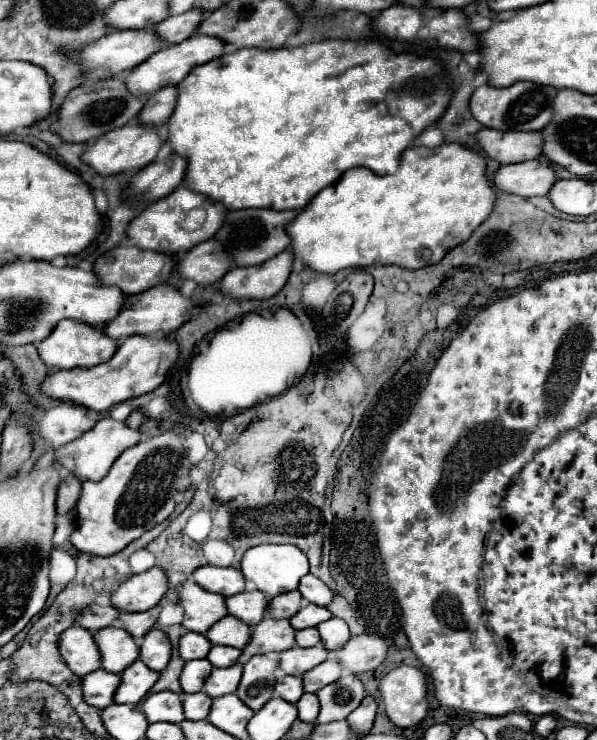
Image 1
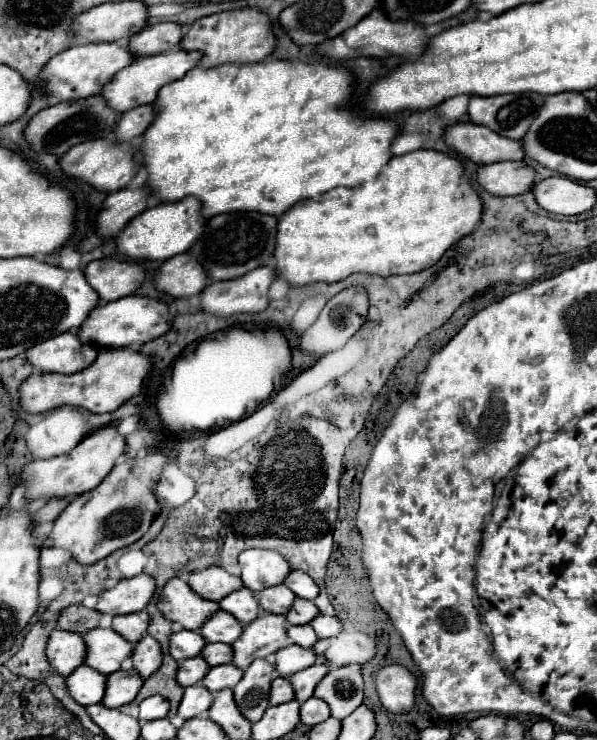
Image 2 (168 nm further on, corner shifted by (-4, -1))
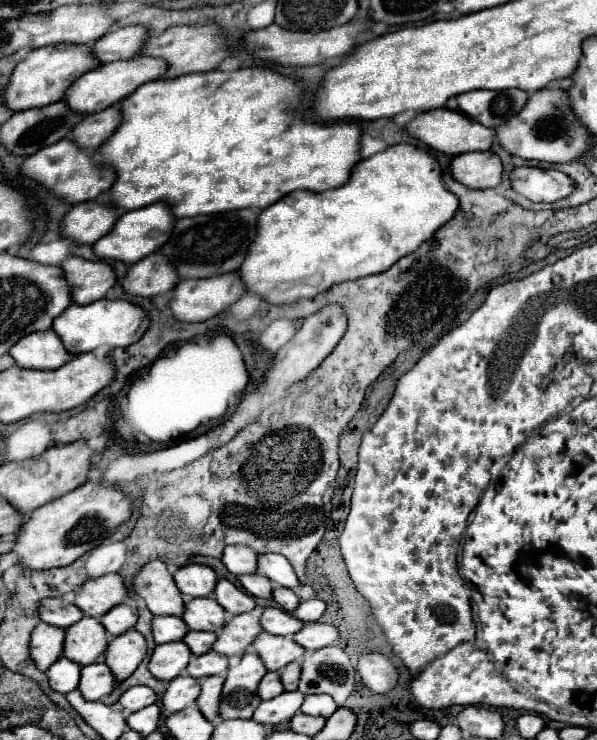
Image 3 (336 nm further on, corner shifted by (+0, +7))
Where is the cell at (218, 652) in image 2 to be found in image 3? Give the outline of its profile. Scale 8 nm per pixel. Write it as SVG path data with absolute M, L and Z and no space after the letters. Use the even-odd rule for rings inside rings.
M188 631L184 637L184 643L190 647L190 651L194 655L204 655L212 649L216 641L214 633L206 633L206 631Z

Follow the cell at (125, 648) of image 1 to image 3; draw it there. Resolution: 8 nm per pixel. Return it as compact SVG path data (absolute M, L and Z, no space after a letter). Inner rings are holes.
M84 617L82 621L66 629L62 655L84 667L90 663L98 663L104 657L108 643L110 637L104 625L98 619Z

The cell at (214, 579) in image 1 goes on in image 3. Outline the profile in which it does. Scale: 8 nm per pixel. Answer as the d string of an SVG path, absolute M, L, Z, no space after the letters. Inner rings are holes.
M184 565L174 573L174 581L184 595L190 597L208 597L218 583L218 577L208 565Z

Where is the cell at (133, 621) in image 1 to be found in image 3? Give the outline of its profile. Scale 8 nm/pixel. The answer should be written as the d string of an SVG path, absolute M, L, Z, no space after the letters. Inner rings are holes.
M116 605L114 609L110 609L106 615L102 615L102 625L104 629L112 635L118 637L122 633L126 633L128 629L132 629L136 625L138 619L138 609L132 605Z

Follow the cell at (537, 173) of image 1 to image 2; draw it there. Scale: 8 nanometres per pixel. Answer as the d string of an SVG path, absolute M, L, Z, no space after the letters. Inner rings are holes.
M490 163L478 169L478 185L492 195L520 195L530 191L534 185L534 169L526 163Z

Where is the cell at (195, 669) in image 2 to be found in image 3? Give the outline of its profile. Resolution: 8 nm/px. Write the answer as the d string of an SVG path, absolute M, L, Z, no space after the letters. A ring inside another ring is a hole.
M182 641L158 645L150 659L150 673L160 681L172 681L190 663L190 649Z

